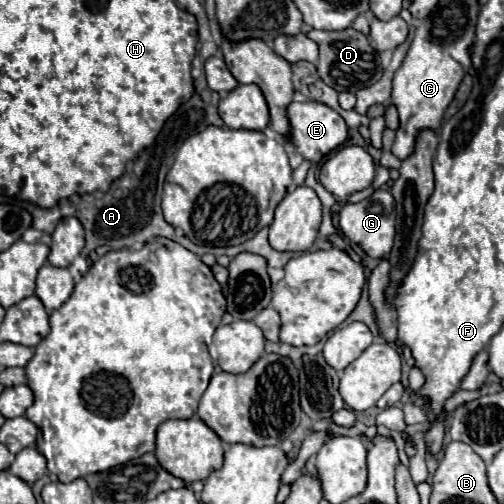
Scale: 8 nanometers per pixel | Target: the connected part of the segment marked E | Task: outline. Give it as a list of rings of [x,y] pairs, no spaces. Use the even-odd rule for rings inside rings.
[[[309,100],[309,102],[291,102],[287,108],[287,116],[291,122],[291,142],[297,152],[311,162],[319,162],[329,152],[339,148],[347,138],[347,124],[345,120],[327,104]]]

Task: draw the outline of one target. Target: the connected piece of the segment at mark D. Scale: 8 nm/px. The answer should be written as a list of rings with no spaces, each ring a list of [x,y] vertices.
[[[345,28],[339,32],[331,32],[331,30],[309,30],[307,36],[319,46],[319,60],[317,60],[317,74],[319,78],[329,84],[331,88],[335,88],[337,92],[351,92],[355,94],[361,88],[367,88],[369,84],[375,84],[381,74],[381,60],[379,60],[379,52],[371,46],[369,38],[361,32],[357,32],[355,28]]]

